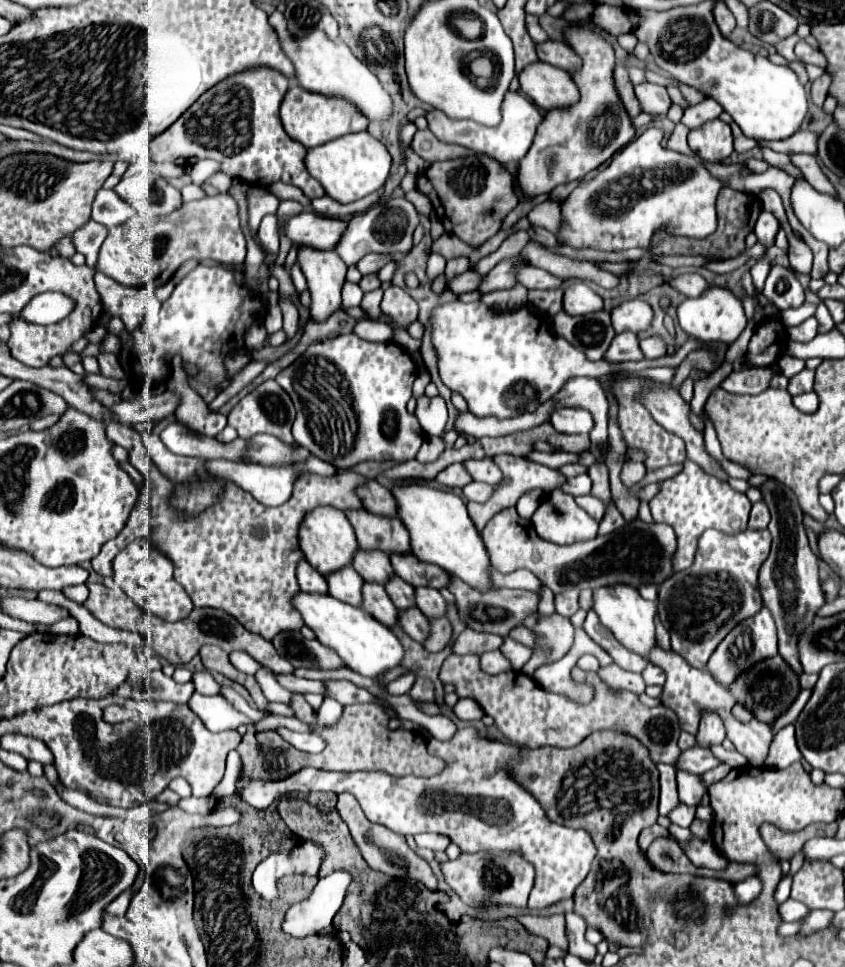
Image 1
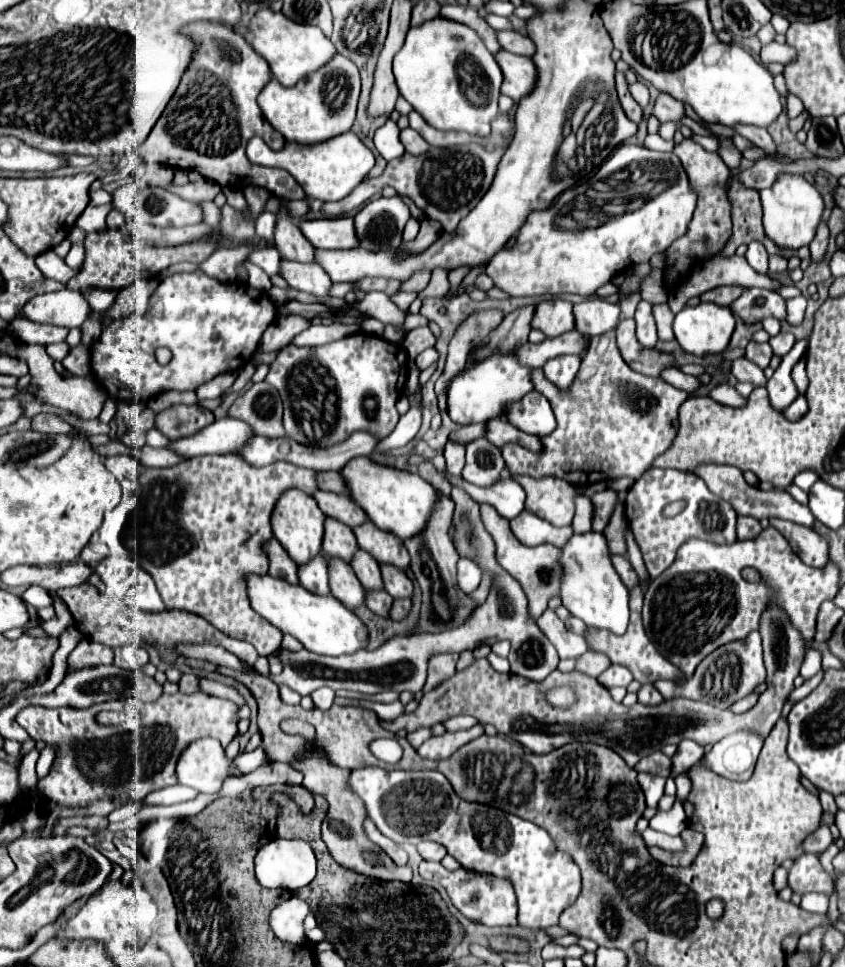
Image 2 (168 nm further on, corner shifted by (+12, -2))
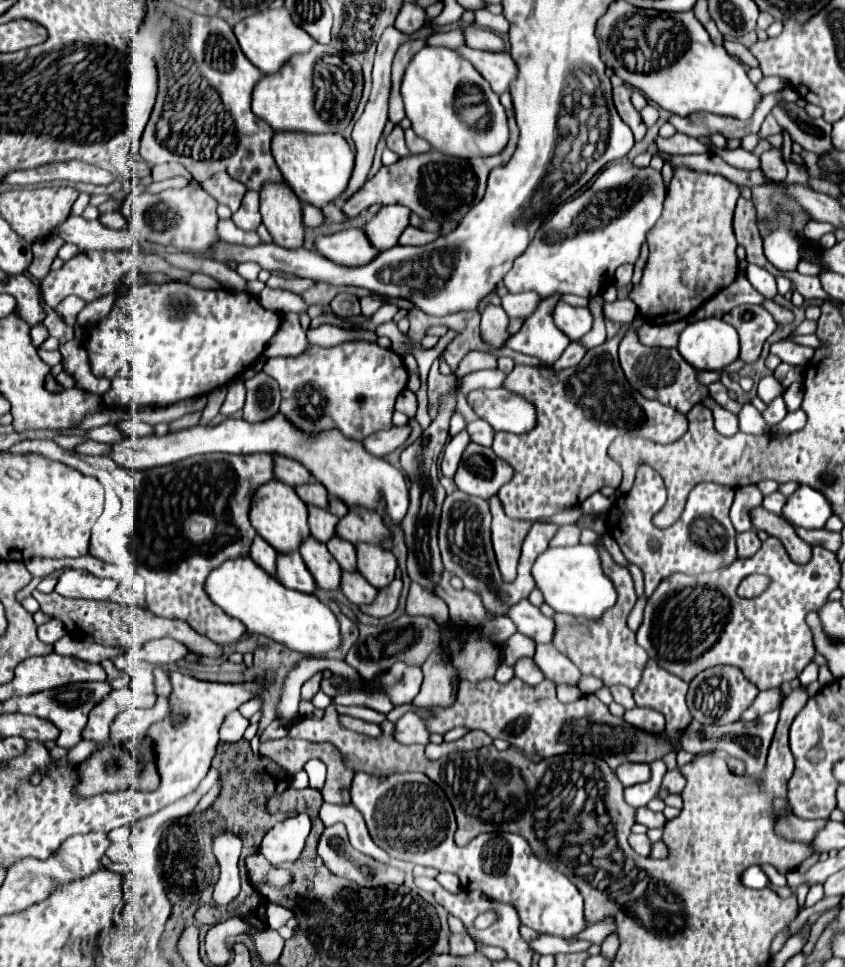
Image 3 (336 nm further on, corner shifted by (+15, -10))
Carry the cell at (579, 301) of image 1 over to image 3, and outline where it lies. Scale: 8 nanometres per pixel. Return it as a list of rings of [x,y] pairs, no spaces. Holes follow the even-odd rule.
[[[552,297],[548,301],[542,299],[536,313],[522,325],[516,335],[510,337],[508,347],[540,359],[542,365],[550,367],[550,363],[556,363],[562,351],[570,345],[570,339],[552,321],[552,307],[556,303],[558,301],[554,301]]]

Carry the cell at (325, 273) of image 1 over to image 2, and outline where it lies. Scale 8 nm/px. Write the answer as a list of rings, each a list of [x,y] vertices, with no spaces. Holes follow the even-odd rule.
[[[277,215],[275,227],[275,247],[279,255],[287,261],[301,261],[301,263],[315,263],[315,247],[307,243],[303,233],[299,231],[297,223],[289,215]]]

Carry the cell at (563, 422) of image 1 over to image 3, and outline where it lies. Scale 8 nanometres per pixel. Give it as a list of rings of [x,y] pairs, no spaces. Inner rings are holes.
[[[476,389],[468,393],[468,405],[496,431],[528,433],[536,425],[536,409],[524,397],[506,389]]]

